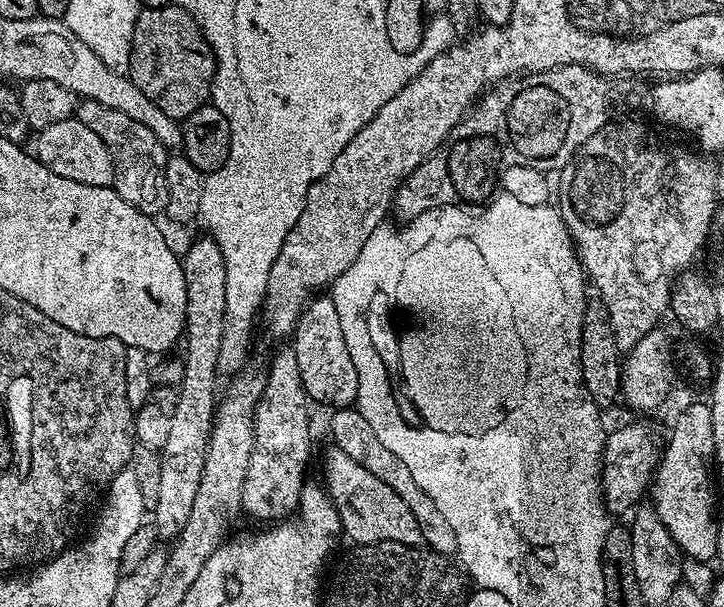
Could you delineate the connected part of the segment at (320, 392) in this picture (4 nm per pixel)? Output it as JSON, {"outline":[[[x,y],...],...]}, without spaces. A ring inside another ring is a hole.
{"outline":[[[320,294],[309,300],[308,307],[296,324],[290,350],[298,358],[298,374],[302,374],[302,386],[313,405],[325,404],[328,410],[351,408],[358,398],[358,374],[350,350],[346,350],[346,338],[342,338],[342,322],[338,322],[338,310],[334,310],[331,295]]]}

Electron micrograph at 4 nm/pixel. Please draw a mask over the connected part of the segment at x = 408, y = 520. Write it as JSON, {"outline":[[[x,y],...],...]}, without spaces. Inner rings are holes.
{"outline":[[[329,447],[328,477],[322,481],[332,505],[338,510],[340,531],[352,539],[353,545],[374,542],[402,542],[403,544],[424,544],[424,535],[406,502],[382,478],[370,474],[366,466],[354,462],[346,450]]]}

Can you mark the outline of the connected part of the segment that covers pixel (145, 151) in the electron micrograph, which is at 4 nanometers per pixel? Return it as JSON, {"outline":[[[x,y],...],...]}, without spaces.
{"outline":[[[81,99],[77,103],[74,116],[86,126],[90,126],[90,130],[94,130],[94,134],[98,134],[98,138],[102,138],[102,142],[106,142],[106,150],[110,150],[110,158],[114,166],[116,175],[114,187],[118,195],[126,202],[130,202],[130,206],[134,206],[142,214],[153,218],[163,214],[168,197],[166,166],[170,155],[169,149],[164,148],[162,142],[158,142],[158,138],[154,138],[154,134],[150,134],[150,130],[146,130],[146,126],[142,126],[142,122],[134,122],[134,118],[130,118],[118,110],[110,110],[110,106],[102,106],[96,100]]]}

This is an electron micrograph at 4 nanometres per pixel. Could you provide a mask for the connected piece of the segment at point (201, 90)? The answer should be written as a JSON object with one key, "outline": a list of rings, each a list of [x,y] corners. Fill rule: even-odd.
{"outline":[[[166,2],[160,8],[141,7],[135,13],[134,21],[136,25],[131,25],[130,35],[132,37],[132,53],[130,54],[130,66],[127,70],[127,77],[170,118],[178,122],[185,120],[194,110],[198,110],[204,104],[209,103],[212,95],[212,80],[216,77],[216,55],[212,53],[212,48],[208,44],[208,39],[204,37],[204,31],[193,13],[172,2]]]}

